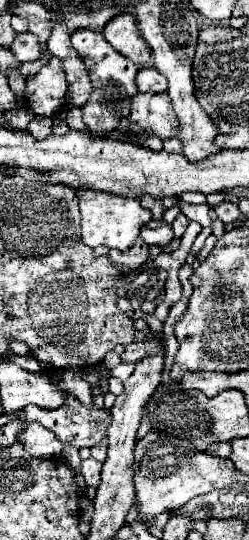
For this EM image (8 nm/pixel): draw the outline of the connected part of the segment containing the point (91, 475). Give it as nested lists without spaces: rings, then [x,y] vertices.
[[[94,458],[82,460],[80,472],[82,472],[82,476],[84,476],[84,480],[86,480],[88,486],[94,486],[94,488],[98,486],[98,480],[100,480],[100,468],[102,468],[102,464],[100,464],[98,460],[94,460]]]

